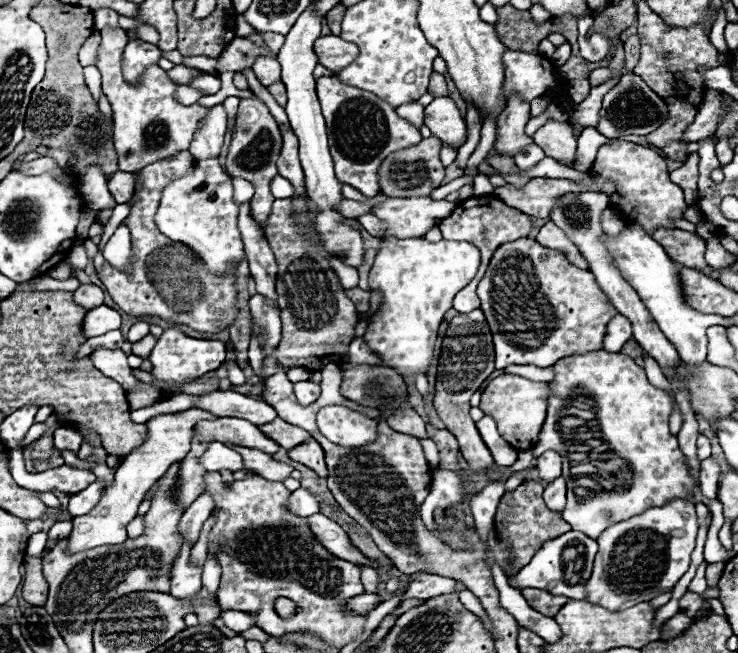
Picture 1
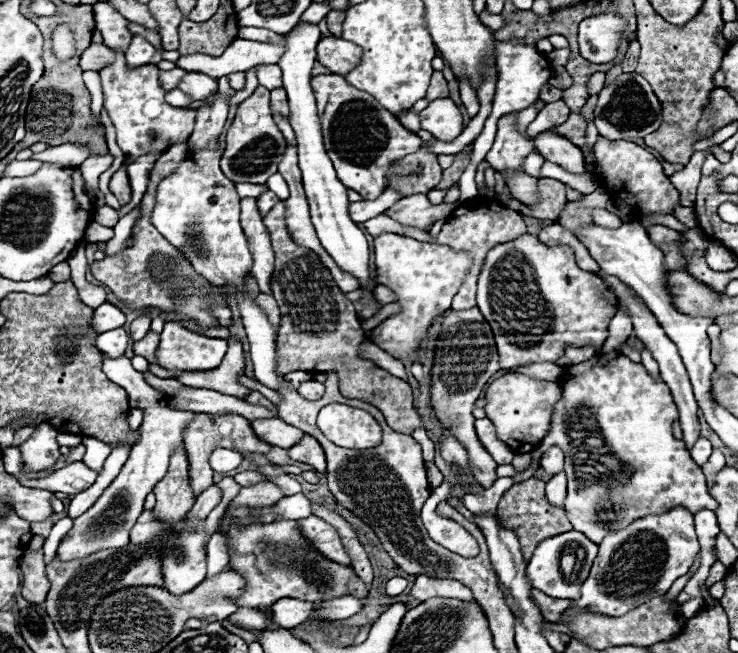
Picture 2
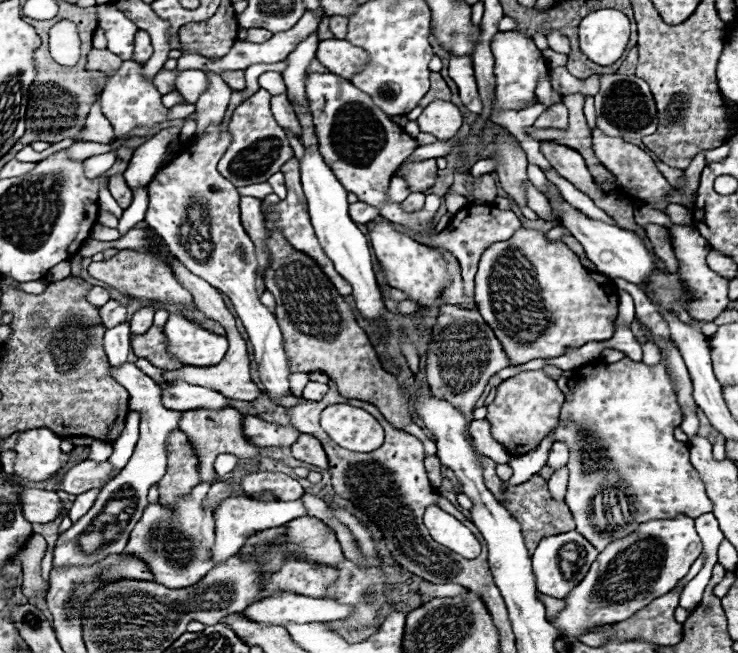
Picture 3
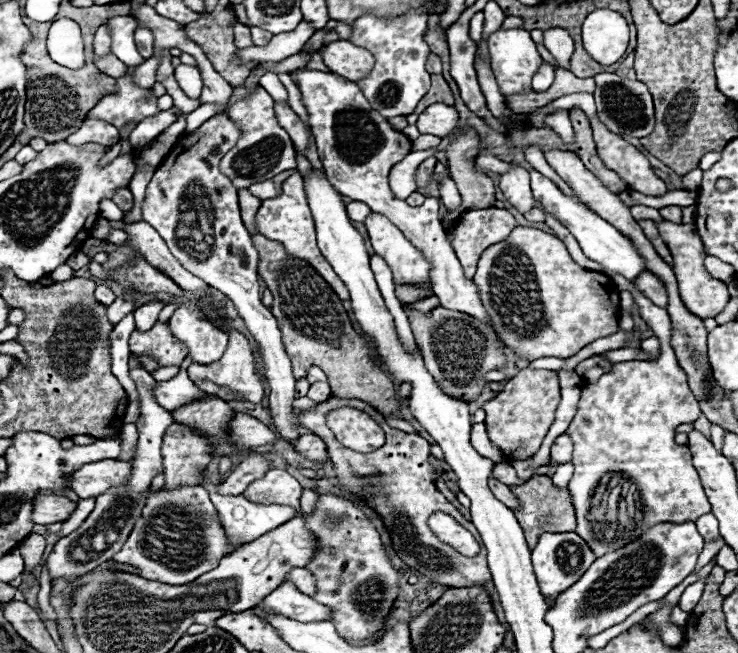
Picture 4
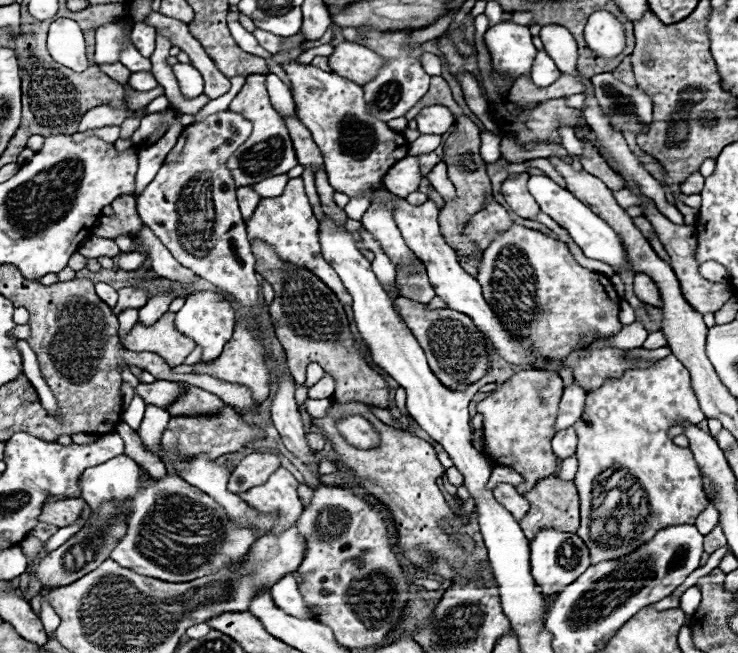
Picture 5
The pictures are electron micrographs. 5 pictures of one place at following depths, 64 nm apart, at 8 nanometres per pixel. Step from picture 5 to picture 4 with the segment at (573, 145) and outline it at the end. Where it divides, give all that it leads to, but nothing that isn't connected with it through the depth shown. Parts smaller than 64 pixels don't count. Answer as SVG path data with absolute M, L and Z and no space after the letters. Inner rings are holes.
M560 110L560 112L552 114L552 116L548 116L546 118L546 124L552 130L556 130L564 138L566 144L572 144L574 142L574 130L572 130L572 124L568 120L568 110Z

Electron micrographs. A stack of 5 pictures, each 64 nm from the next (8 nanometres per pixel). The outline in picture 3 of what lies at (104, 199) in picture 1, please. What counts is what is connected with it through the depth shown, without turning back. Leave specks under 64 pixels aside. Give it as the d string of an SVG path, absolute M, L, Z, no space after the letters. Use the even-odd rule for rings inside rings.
M106 152L106 154L98 154L84 161L84 168L88 178L94 178L102 172L106 172L112 164L116 162L116 154L114 152Z

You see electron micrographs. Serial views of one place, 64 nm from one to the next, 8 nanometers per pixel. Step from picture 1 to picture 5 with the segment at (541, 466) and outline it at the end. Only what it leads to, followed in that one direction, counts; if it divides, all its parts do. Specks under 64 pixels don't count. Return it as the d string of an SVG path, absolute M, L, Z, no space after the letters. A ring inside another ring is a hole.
M566 428L566 430L560 430L552 438L552 450L560 460L564 460L564 458L568 458L570 454L576 452L576 442L578 442L576 430L574 428Z

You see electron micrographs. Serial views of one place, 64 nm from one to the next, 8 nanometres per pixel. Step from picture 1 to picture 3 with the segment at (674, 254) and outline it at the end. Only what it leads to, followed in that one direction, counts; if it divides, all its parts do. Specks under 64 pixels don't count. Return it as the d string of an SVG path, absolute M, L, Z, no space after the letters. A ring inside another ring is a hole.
M648 224L646 228L646 236L650 238L652 246L654 246L654 252L656 256L666 264L668 270L672 270L672 274L678 270L678 262L676 262L676 256L672 252L672 244L670 244L670 236L668 236L668 230L664 230L662 226L656 226L656 224Z

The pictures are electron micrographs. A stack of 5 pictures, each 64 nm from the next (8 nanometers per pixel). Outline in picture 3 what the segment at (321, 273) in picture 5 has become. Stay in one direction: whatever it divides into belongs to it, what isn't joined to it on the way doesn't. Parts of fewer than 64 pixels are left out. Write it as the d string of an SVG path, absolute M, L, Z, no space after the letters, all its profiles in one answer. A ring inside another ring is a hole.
M296 158L288 160L288 162L284 164L282 172L284 172L284 176L286 176L286 190L288 190L288 196L286 196L284 200L280 200L280 202L272 204L272 206L266 206L266 208L262 210L268 236L272 236L272 234L274 234L274 230L280 230L280 234L282 234L282 236L284 236L284 238L292 244L292 248L296 248L296 250L300 250L300 252L308 254L310 258L314 258L314 262L320 266L320 270L324 270L324 274L328 276L328 280L336 286L336 290L338 290L338 294L340 294L340 296L350 296L350 294L352 294L352 286L350 286L344 278L340 278L340 274L334 270L332 262L326 258L326 254L322 252L322 248L320 248L320 244L318 244L318 240L316 240L314 228L312 228L312 224L310 224L310 216L308 216L306 198L304 198L302 184L300 184L300 168L298 168L298 160L296 160ZM272 212L276 212L276 214L278 214L278 218L276 218L274 222L270 222L270 220L268 220L268 216L270 216Z

